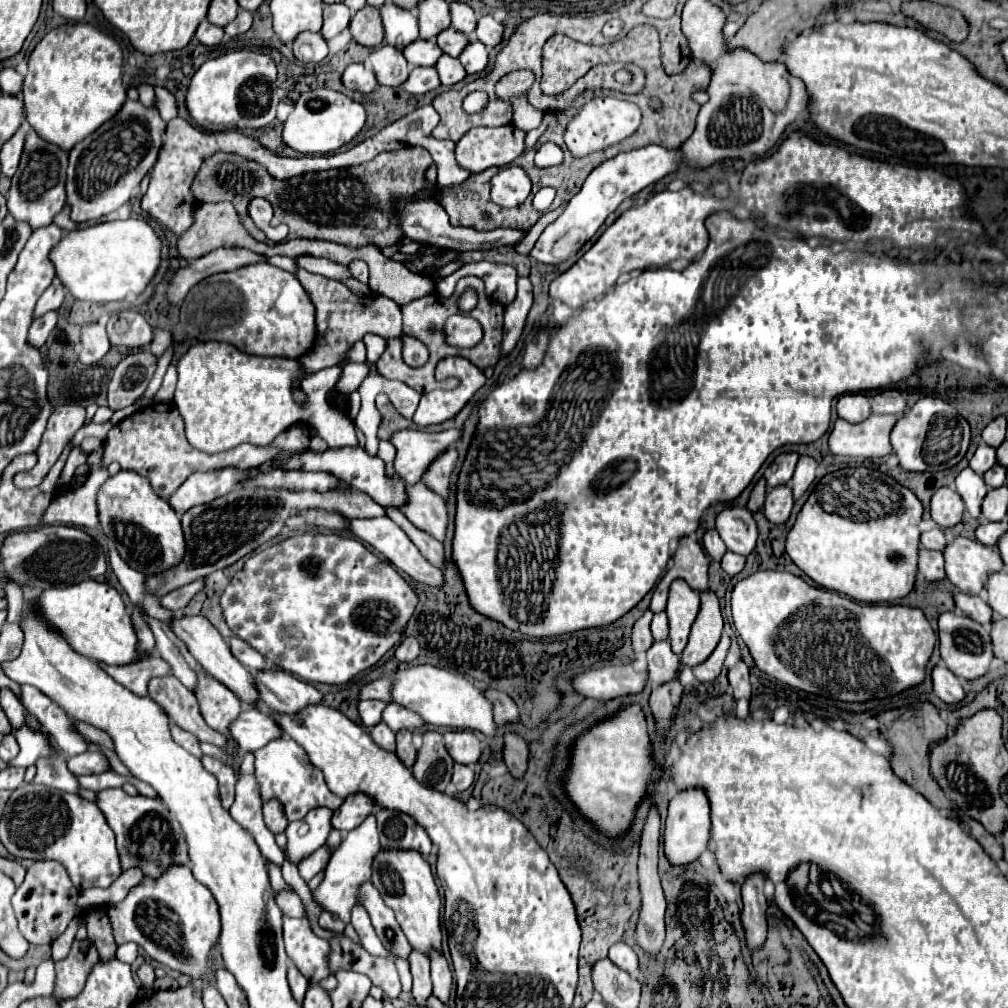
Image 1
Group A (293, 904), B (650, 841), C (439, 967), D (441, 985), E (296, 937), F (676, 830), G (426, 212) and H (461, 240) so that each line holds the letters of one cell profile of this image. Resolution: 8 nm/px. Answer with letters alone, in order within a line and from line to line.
A
B
C D
E
F
G H

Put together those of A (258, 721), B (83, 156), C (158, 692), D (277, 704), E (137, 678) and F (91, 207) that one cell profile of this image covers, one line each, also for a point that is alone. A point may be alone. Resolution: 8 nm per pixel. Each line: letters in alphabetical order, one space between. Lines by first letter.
A
B F
C
D
E

